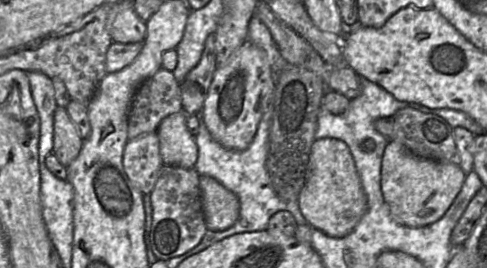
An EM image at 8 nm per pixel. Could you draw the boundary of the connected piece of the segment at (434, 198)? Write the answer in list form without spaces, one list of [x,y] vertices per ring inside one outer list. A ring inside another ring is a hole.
[[[397,141],[387,143],[381,165],[381,190],[394,218],[408,227],[423,227],[438,221],[460,192],[465,174],[459,165],[413,155]]]

